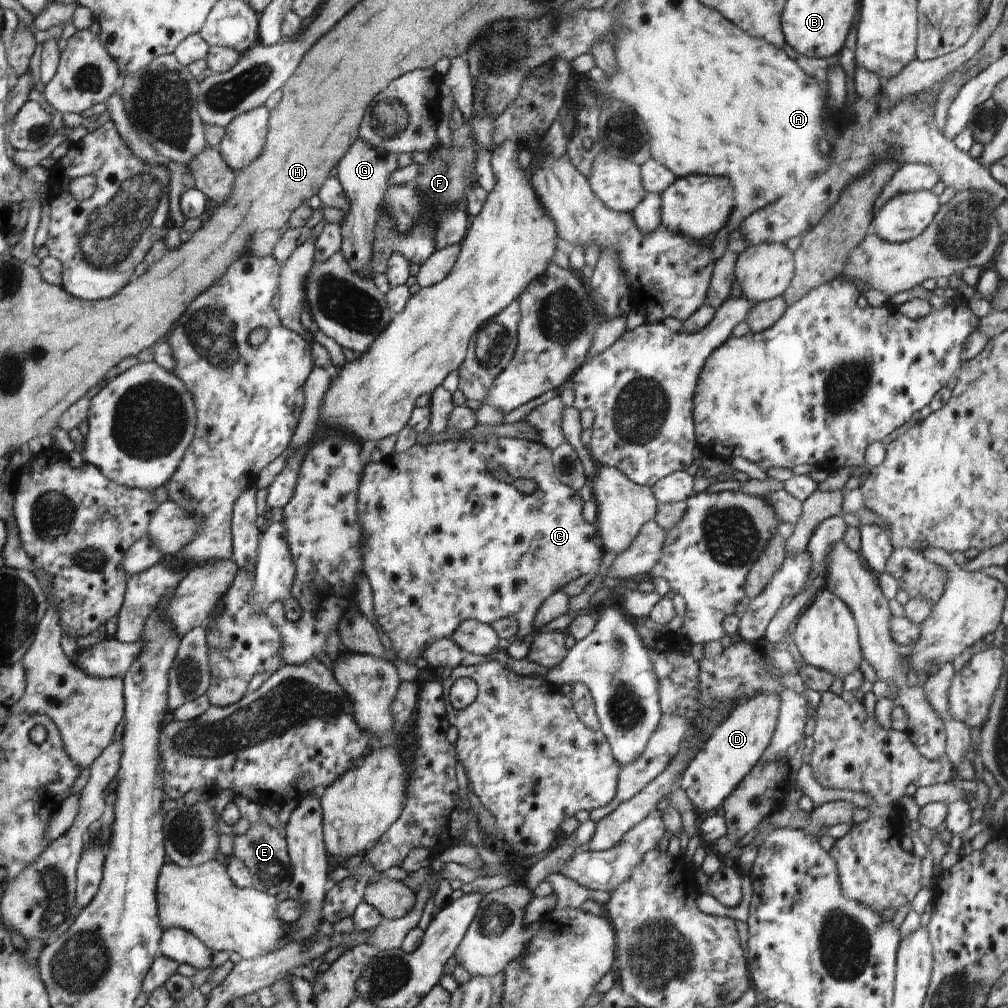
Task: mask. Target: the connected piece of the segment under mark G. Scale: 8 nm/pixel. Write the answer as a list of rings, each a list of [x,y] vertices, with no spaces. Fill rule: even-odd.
[[[356,139],[352,145],[352,152],[348,152],[348,156],[343,156],[344,160],[340,159],[340,168],[338,169],[337,179],[342,185],[344,194],[349,200],[349,211],[344,216],[344,225],[342,227],[342,254],[347,257],[352,270],[364,276],[374,277],[374,272],[369,264],[371,263],[372,251],[374,250],[375,240],[375,224],[378,222],[378,206],[381,206],[382,198],[386,198],[386,188],[389,187],[388,178],[394,170],[398,169],[397,155],[391,152],[386,152],[376,148],[372,144],[367,144],[365,140]]]

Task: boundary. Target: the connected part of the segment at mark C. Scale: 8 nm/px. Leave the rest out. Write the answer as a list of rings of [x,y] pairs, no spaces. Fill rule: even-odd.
[[[490,437],[486,442],[476,441],[469,438],[453,441],[432,442],[429,445],[415,443],[406,454],[400,456],[400,466],[392,465],[389,459],[379,463],[368,463],[364,467],[364,484],[360,484],[360,518],[364,532],[364,574],[372,588],[373,612],[378,624],[382,626],[383,632],[388,634],[392,641],[391,655],[412,663],[421,656],[422,651],[438,639],[448,638],[461,622],[474,619],[481,623],[491,625],[505,616],[514,616],[519,622],[518,637],[523,638],[528,634],[534,634],[533,620],[538,612],[539,606],[553,592],[560,591],[568,582],[582,574],[588,574],[590,579],[598,574],[604,549],[598,539],[597,527],[586,522],[583,517],[583,504],[585,503],[578,495],[578,491],[560,482],[556,476],[552,464],[551,451],[542,442],[532,442],[526,439],[511,439],[508,437]],[[488,462],[496,462],[502,470],[511,476],[534,480],[539,487],[531,494],[518,492],[513,484],[501,482],[494,477],[486,467]]]

